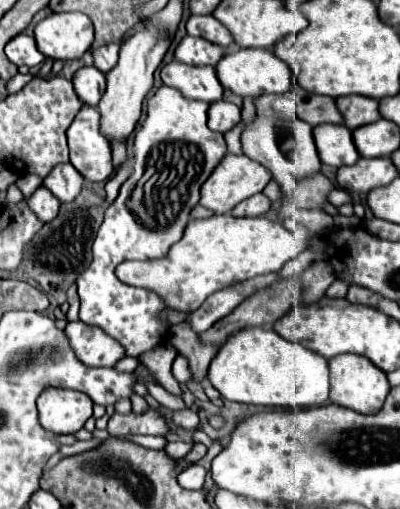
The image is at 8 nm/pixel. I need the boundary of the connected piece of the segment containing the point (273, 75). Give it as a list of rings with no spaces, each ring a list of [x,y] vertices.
[[[236,48],[234,52],[224,54],[216,66],[216,76],[224,88],[232,90],[238,96],[282,94],[290,90],[293,77],[290,66],[266,48]]]

